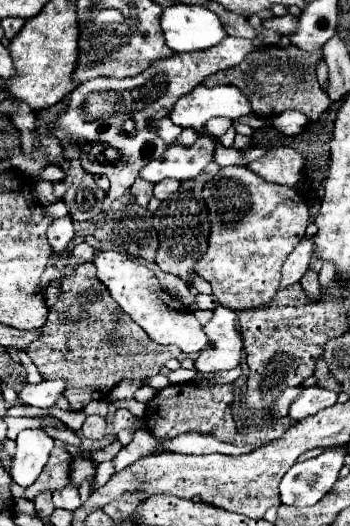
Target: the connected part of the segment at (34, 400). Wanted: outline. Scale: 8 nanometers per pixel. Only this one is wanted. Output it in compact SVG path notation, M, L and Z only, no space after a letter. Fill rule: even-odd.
M54 379L54 381L42 381L38 385L26 383L24 391L18 395L18 399L32 407L56 407L56 401L64 395L66 381Z

